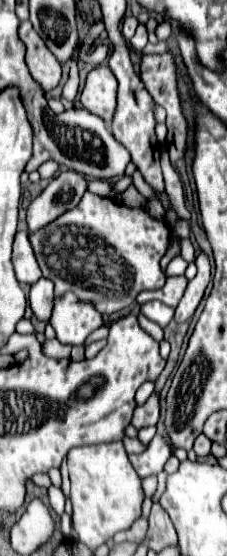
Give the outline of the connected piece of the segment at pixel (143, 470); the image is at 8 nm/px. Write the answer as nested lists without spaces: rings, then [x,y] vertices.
[[[153,440],[149,444],[149,450],[143,454],[131,454],[131,464],[135,466],[137,474],[141,478],[147,478],[151,474],[159,474],[163,464],[167,462],[167,458],[171,455],[171,446],[167,444],[168,440]]]

